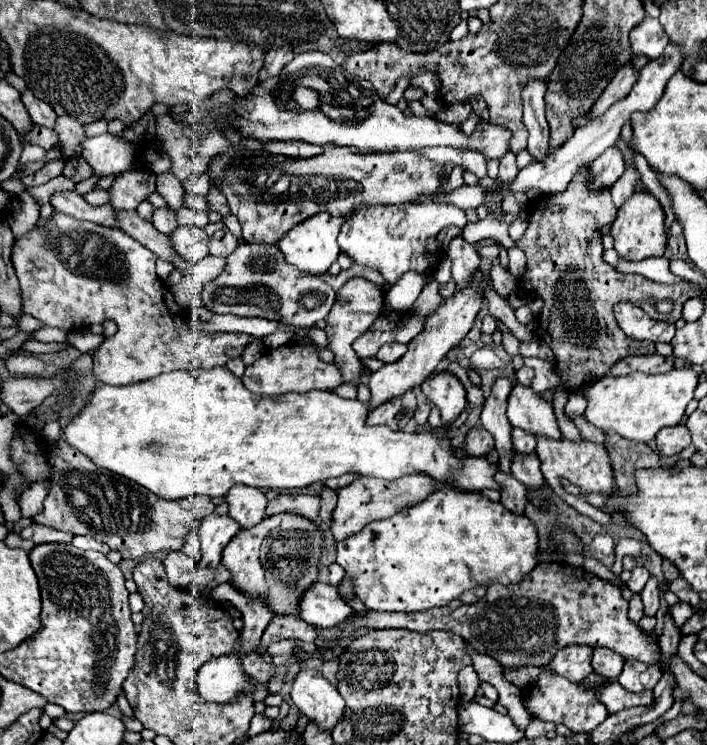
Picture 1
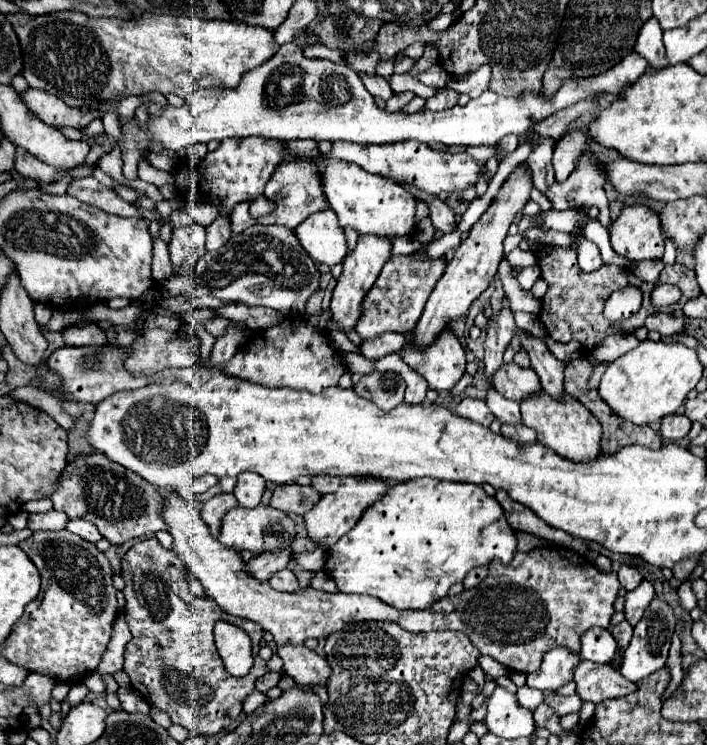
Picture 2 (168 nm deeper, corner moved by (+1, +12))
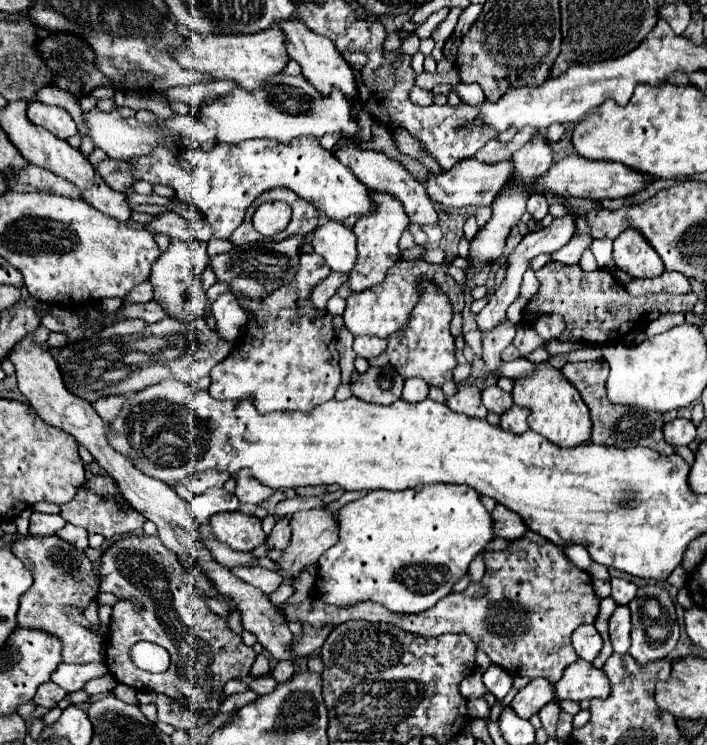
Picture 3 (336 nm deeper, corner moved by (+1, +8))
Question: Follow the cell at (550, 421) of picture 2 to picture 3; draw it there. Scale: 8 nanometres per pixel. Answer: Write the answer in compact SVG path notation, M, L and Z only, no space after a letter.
M539 366L531 376L517 378L513 388L513 400L517 406L529 410L529 428L559 448L575 448L591 442L591 418L589 408L581 400L579 392L565 382L559 370Z

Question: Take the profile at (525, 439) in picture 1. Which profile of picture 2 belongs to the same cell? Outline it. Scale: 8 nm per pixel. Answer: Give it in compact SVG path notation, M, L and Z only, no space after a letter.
M489 390L485 402L487 402L489 410L493 412L493 416L499 418L501 422L505 422L505 424L517 424L517 422L521 422L519 404L513 402L513 400L507 400L497 390Z

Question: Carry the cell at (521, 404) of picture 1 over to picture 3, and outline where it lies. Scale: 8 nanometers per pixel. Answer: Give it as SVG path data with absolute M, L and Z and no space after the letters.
M505 320L505 324L501 324L501 328L497 328L497 332L483 332L483 360L485 360L489 374L497 376L497 370L503 364L501 352L505 346L509 346L513 342L515 330L517 328Z

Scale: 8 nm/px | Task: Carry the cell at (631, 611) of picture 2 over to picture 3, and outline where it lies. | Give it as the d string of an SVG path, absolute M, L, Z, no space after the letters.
M617 606L609 620L609 636L613 652L625 654L629 650L629 632L631 632L631 610L627 606Z

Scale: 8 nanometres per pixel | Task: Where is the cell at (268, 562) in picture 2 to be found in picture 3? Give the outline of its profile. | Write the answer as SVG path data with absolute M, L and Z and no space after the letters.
M287 516L275 524L273 532L267 538L267 544L275 544L275 548L283 552L289 546L289 542L291 542L291 526L289 526L289 516Z

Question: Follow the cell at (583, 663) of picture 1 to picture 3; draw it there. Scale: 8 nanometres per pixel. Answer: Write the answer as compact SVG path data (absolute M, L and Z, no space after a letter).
M535 678L523 690L519 690L511 704L521 718L531 718L551 700L555 700L555 684L547 678Z

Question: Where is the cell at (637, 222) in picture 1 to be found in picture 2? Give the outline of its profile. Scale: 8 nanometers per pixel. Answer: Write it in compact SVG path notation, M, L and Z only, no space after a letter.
M645 206L623 208L615 224L609 228L611 246L617 254L641 262L661 260L665 238L659 216Z

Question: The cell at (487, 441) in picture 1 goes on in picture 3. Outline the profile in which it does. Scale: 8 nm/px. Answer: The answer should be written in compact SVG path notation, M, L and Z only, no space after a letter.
M459 386L459 390L447 398L447 406L453 412L473 416L473 418L487 418L487 408L481 404L481 390L475 386Z

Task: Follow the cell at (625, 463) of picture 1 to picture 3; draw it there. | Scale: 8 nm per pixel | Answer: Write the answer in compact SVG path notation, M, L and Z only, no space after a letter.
M605 360L595 362L577 362L567 364L563 370L563 376L579 390L583 402L587 404L593 420L593 444L603 446L615 446L615 448L629 448L629 446L647 446L647 448L661 448L671 446L663 438L663 416L657 416L655 412L641 412L639 408L625 408L621 404L611 404L605 396L605 380L609 374L609 364Z

